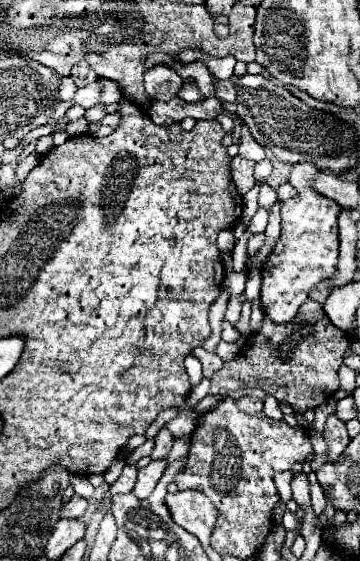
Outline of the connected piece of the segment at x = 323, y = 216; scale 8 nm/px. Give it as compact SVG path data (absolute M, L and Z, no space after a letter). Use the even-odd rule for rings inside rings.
M296 162L292 164L290 184L300 192L298 198L286 200L280 204L282 216L282 234L276 242L272 254L262 266L262 308L268 318L278 324L292 322L300 304L308 300L308 292L322 280L330 278L338 264L338 214L340 206L314 192L310 180L316 174L316 166L312 162Z

